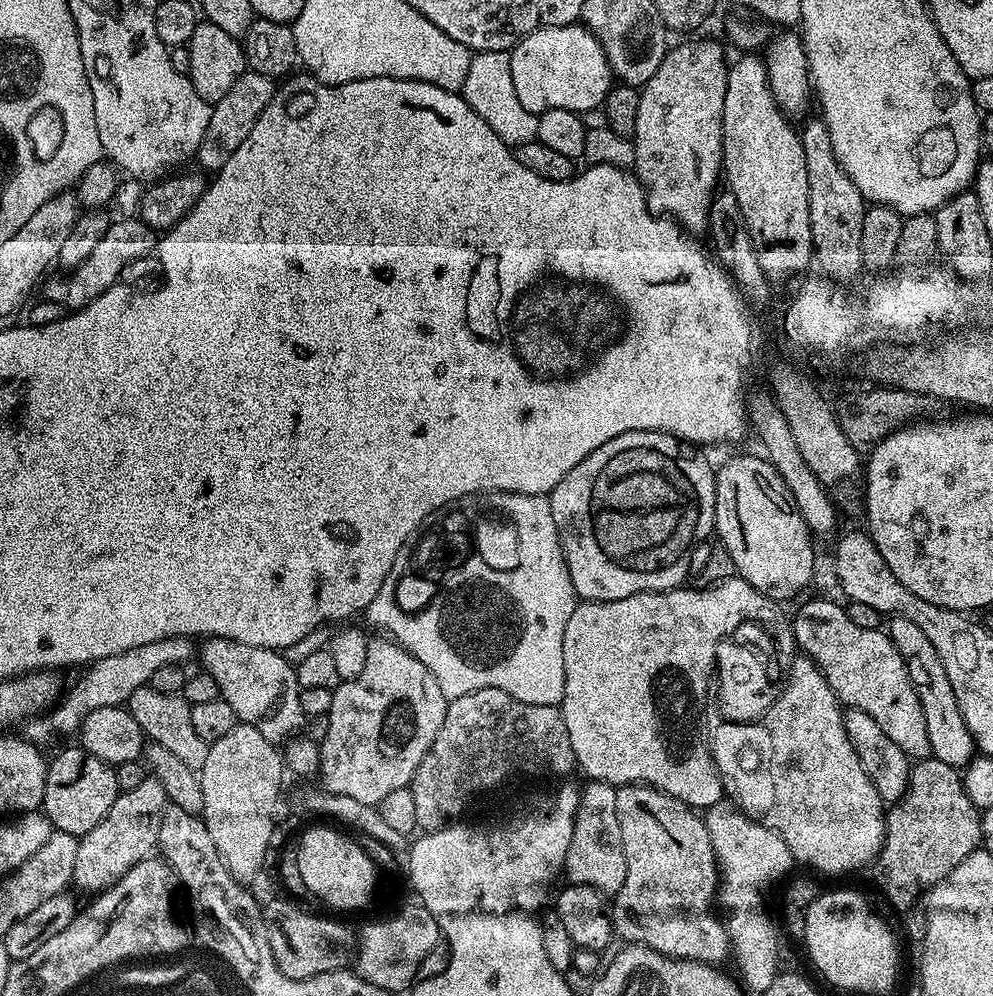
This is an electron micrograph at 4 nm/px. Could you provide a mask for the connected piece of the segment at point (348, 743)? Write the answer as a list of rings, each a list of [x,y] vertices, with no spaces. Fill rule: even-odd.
[[[369,639],[368,649],[366,650],[366,666],[362,670],[362,674],[358,674],[358,678],[354,678],[353,680],[341,680],[339,686],[334,689],[332,693],[332,705],[328,711],[330,731],[326,733],[324,740],[319,741],[320,770],[318,780],[324,783],[321,784],[323,791],[333,792],[334,794],[346,794],[350,798],[358,798],[358,802],[366,802],[367,804],[374,805],[380,805],[382,800],[386,798],[386,794],[390,794],[393,790],[402,790],[411,785],[414,774],[422,762],[422,758],[426,758],[426,754],[430,750],[430,746],[434,742],[438,730],[442,730],[442,722],[446,718],[449,701],[449,697],[446,695],[446,689],[438,686],[438,678],[434,678],[432,671],[430,671],[413,652],[408,651],[404,645],[397,643],[395,639],[387,639],[388,640]]]

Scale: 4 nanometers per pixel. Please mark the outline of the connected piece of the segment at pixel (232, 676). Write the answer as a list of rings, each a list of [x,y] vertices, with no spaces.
[[[210,636],[199,645],[198,660],[202,663],[203,671],[212,675],[220,687],[220,699],[224,700],[234,710],[237,721],[245,724],[255,724],[272,744],[279,745],[287,741],[293,734],[299,733],[305,727],[306,717],[300,701],[300,683],[296,677],[293,661],[287,655],[281,654],[274,648],[250,646],[246,642],[231,640],[225,636]]]

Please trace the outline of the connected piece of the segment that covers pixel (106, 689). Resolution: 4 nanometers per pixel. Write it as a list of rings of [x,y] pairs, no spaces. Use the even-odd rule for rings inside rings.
[[[175,636],[174,638],[158,638],[156,642],[134,646],[134,650],[126,650],[110,658],[92,661],[90,667],[81,671],[84,673],[73,682],[72,689],[69,692],[67,689],[63,693],[62,699],[47,713],[46,718],[36,718],[31,721],[32,729],[26,732],[27,739],[40,742],[43,736],[48,736],[51,732],[79,733],[81,724],[91,712],[106,706],[127,705],[130,694],[134,694],[134,690],[151,685],[155,681],[152,679],[163,668],[168,668],[171,664],[180,664],[191,656],[193,659],[193,637]]]

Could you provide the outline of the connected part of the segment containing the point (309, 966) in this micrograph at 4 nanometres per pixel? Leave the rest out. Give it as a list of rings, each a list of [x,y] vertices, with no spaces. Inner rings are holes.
[[[291,899],[272,900],[263,905],[264,925],[270,938],[270,950],[274,954],[274,962],[286,974],[286,978],[305,980],[311,976],[317,976],[323,972],[338,972],[347,969],[353,963],[358,947],[358,936],[351,932],[340,920],[327,920],[324,916],[315,916],[304,908],[299,908]]]

